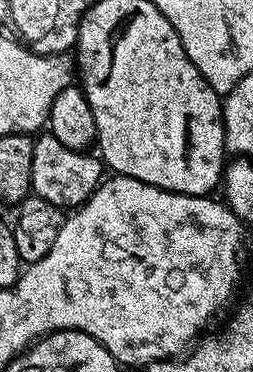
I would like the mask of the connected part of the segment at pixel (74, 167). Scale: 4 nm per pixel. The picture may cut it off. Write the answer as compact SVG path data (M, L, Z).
M50 134L37 135L33 139L32 145L34 146L34 158L30 162L31 195L44 199L61 210L79 208L81 204L86 203L92 197L96 187L105 179L106 165L99 155L92 156L93 153L91 151L75 152L70 150L70 146L62 146L62 142L58 142L58 138L54 138Z

